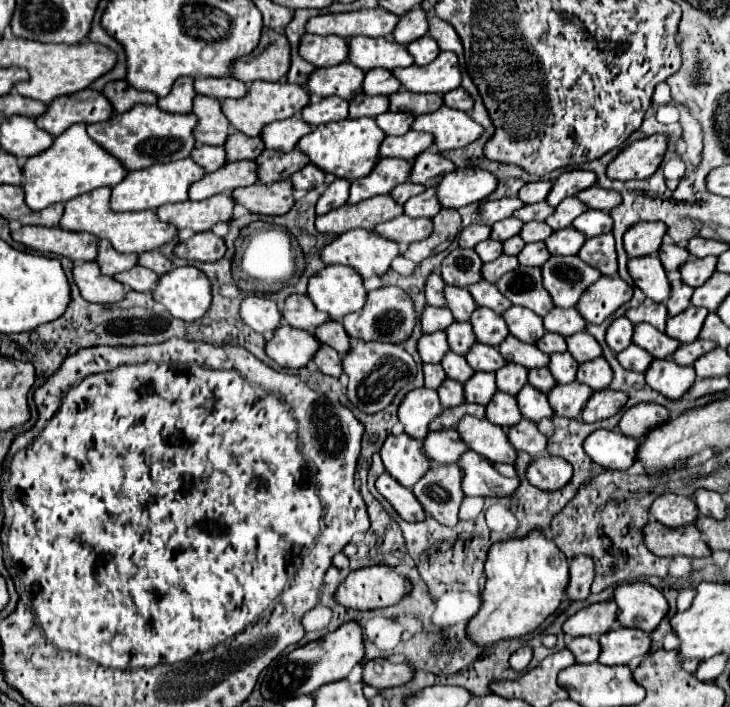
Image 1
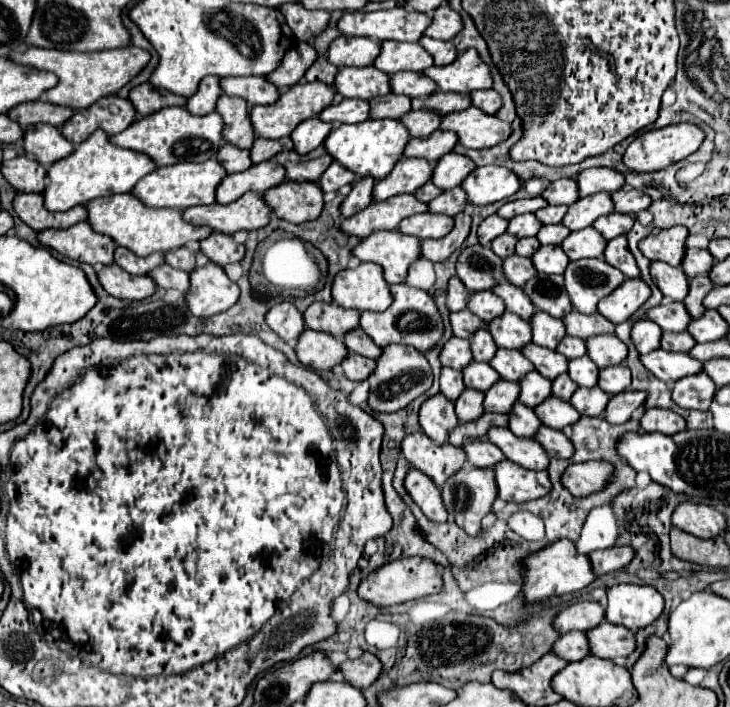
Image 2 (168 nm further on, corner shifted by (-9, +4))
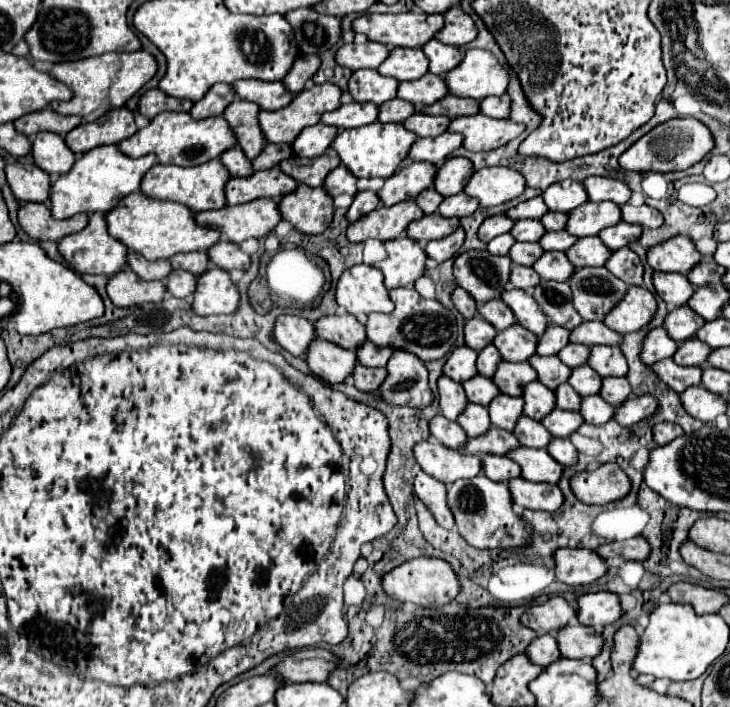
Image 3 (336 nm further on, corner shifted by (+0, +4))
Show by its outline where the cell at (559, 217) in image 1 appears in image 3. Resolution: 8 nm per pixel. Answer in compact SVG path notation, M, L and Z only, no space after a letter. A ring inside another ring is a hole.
M589 202L585 208L577 208L577 212L569 214L567 230L577 238L597 236L603 228L615 226L617 222L621 222L621 208L617 208L617 204Z

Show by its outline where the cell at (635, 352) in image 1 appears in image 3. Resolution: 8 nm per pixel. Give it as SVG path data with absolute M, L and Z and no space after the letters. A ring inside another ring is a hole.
M671 358L669 360L661 360L661 362L653 364L651 368L677 394L685 392L691 386L699 386L701 384L701 368L681 368Z

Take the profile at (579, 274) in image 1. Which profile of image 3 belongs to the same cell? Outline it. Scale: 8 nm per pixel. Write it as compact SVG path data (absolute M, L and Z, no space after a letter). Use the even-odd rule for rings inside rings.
M581 268L573 274L573 280L569 280L573 288L573 306L581 314L583 320L603 320L627 294L627 284L619 278L615 278L607 268Z

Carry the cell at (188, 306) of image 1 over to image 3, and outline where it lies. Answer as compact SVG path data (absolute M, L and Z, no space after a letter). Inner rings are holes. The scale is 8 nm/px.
M211 266L205 276L197 278L197 292L193 294L193 310L199 316L235 314L239 310L239 290L229 272Z

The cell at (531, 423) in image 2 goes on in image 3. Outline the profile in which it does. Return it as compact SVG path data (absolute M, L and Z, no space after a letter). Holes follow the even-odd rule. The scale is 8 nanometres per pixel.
M521 416L521 420L517 422L517 428L515 428L513 434L527 448L547 448L547 444L553 438L553 436L549 436L547 428L541 422L529 420L527 416Z

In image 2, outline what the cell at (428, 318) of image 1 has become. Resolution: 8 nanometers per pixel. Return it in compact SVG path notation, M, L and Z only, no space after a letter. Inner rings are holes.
M460 310L450 314L450 328L452 328L452 334L458 338L470 338L470 332L482 326L484 322L478 320L474 314L470 314L470 310Z

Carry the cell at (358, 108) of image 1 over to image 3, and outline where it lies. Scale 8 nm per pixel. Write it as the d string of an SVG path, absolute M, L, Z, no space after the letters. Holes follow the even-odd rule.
M393 98L379 106L379 122L405 122L409 116L413 116L417 110L411 102Z

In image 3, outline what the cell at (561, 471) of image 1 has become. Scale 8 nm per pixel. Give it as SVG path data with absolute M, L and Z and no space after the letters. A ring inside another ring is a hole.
M601 464L593 472L581 472L573 480L573 492L583 504L605 506L631 492L631 480L617 464Z

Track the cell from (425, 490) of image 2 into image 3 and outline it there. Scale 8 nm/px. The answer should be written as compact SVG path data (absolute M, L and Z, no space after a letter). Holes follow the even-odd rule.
M419 472L415 476L413 488L415 488L417 498L431 508L437 524L451 530L455 526L455 518L453 518L453 512L447 506L447 486L439 480L435 480L433 476L427 476L425 472Z

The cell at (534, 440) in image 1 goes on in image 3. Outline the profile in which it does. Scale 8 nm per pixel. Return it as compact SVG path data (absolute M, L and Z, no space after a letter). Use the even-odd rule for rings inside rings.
M553 438L553 444L549 444L547 452L563 466L569 466L569 464L577 464L579 460L579 452L577 448L569 442L569 440L557 440Z

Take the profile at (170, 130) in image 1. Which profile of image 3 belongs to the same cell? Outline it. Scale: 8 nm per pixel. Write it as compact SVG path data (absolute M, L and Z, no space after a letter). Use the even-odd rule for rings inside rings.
M163 112L151 120L151 124L139 130L131 140L123 140L119 150L131 158L141 158L149 152L157 154L161 164L177 164L177 166L197 166L219 158L219 154L237 146L237 136L223 116L215 116L209 120L193 120L187 112Z

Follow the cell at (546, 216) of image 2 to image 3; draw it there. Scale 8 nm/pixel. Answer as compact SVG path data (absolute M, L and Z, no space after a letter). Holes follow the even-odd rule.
M547 212L541 222L545 224L547 230L565 230L565 224L567 224L567 214L561 214L561 212Z

